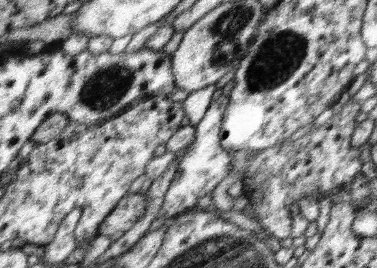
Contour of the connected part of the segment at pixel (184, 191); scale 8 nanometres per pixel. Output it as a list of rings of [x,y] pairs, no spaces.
[[[222,94],[218,99],[212,100],[210,107],[206,110],[204,117],[200,120],[196,128],[196,139],[194,143],[179,154],[178,168],[164,201],[155,219],[169,219],[178,216],[182,212],[196,209],[198,197],[212,195],[212,190],[216,185],[232,172],[231,152],[224,150],[222,145],[222,125],[223,116],[226,115],[229,97]]]

